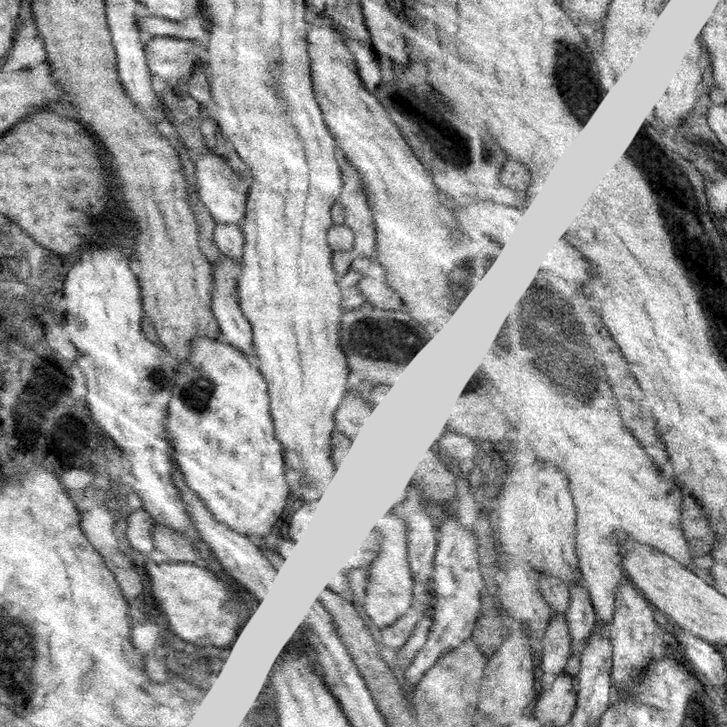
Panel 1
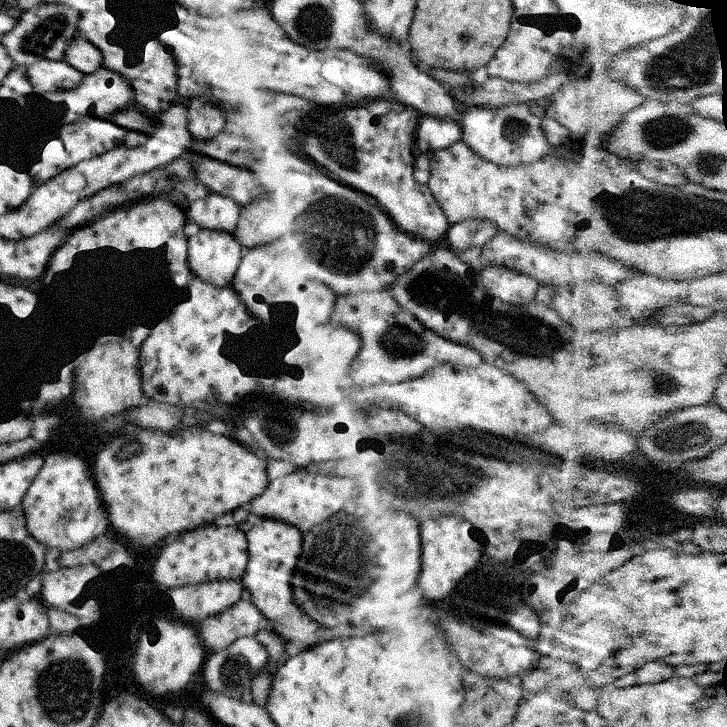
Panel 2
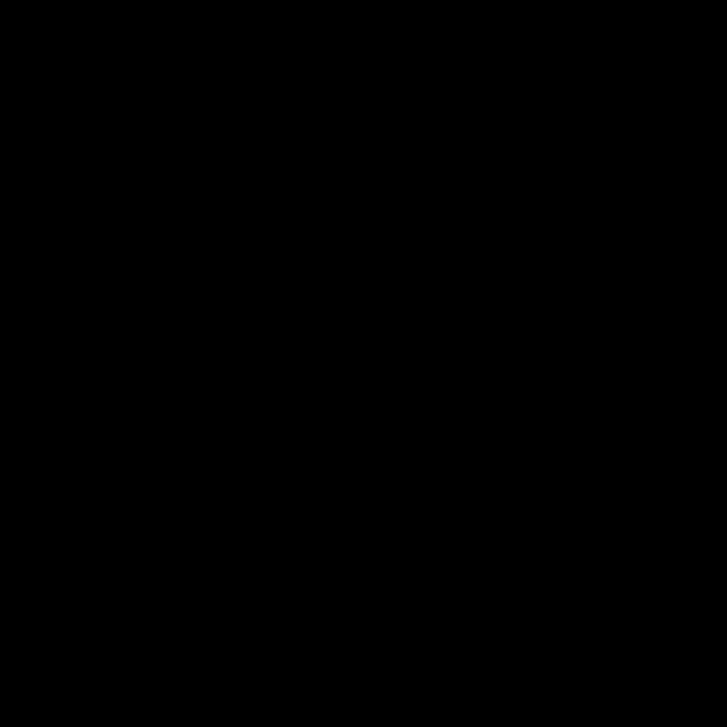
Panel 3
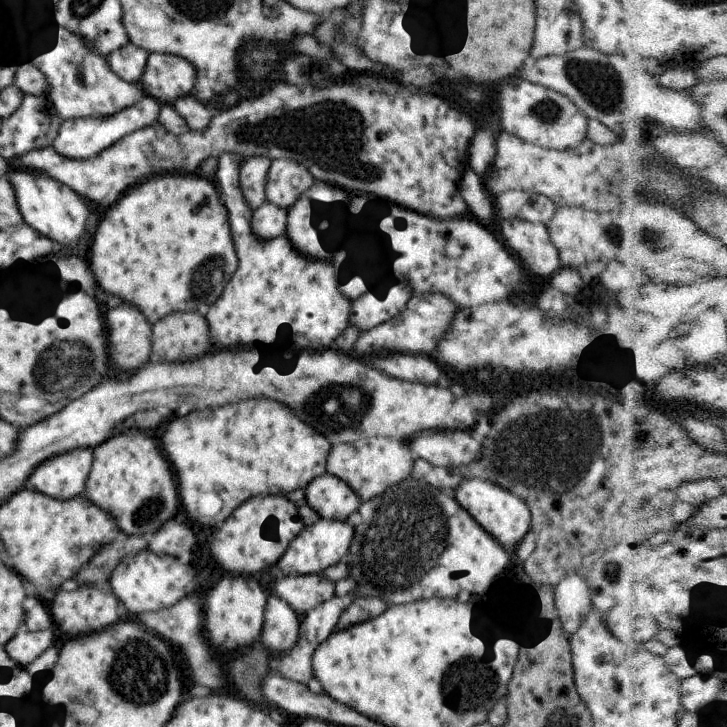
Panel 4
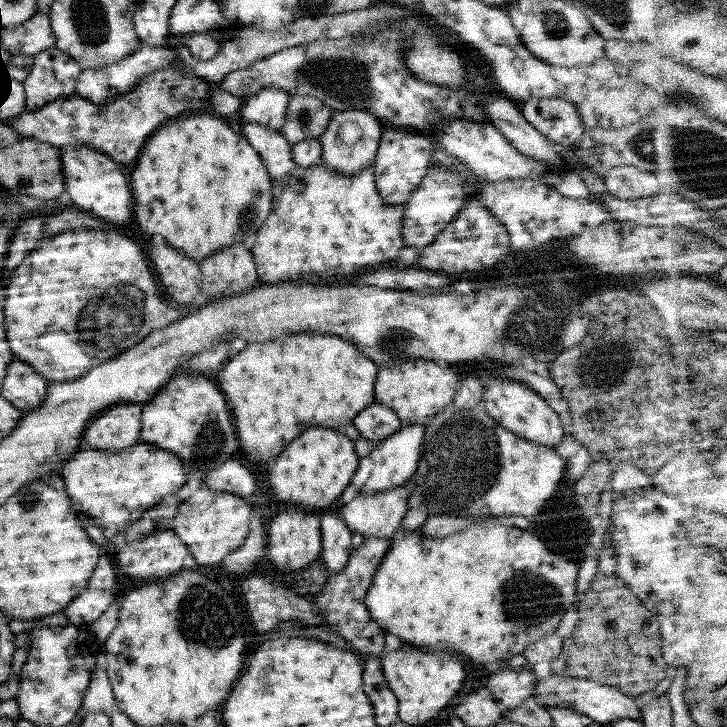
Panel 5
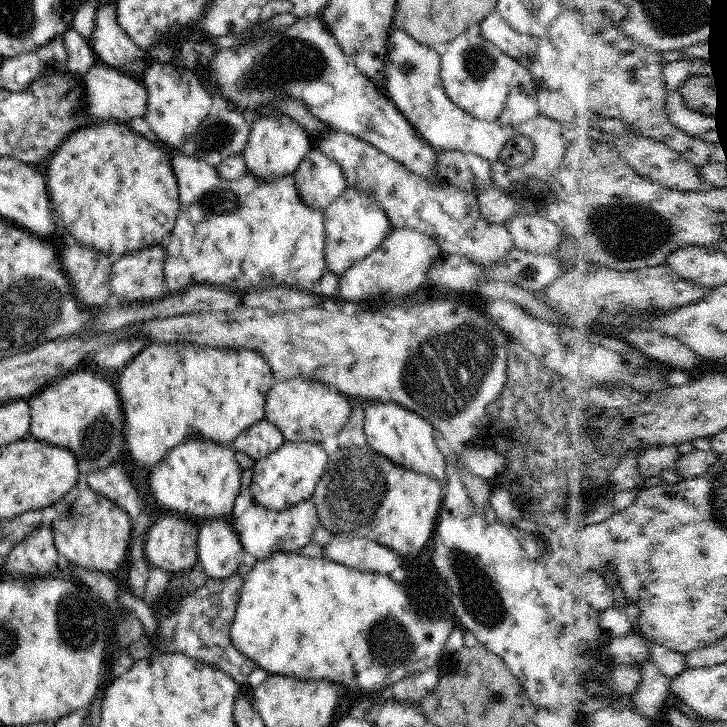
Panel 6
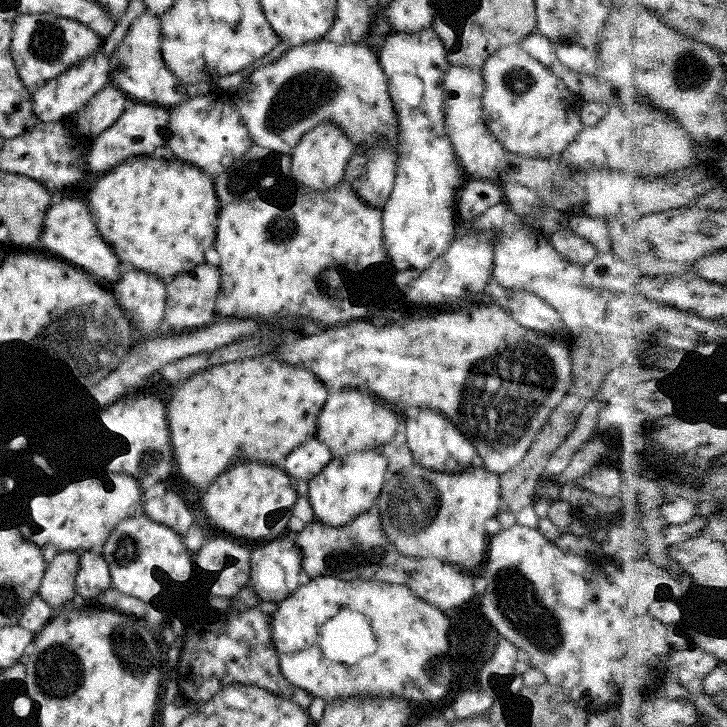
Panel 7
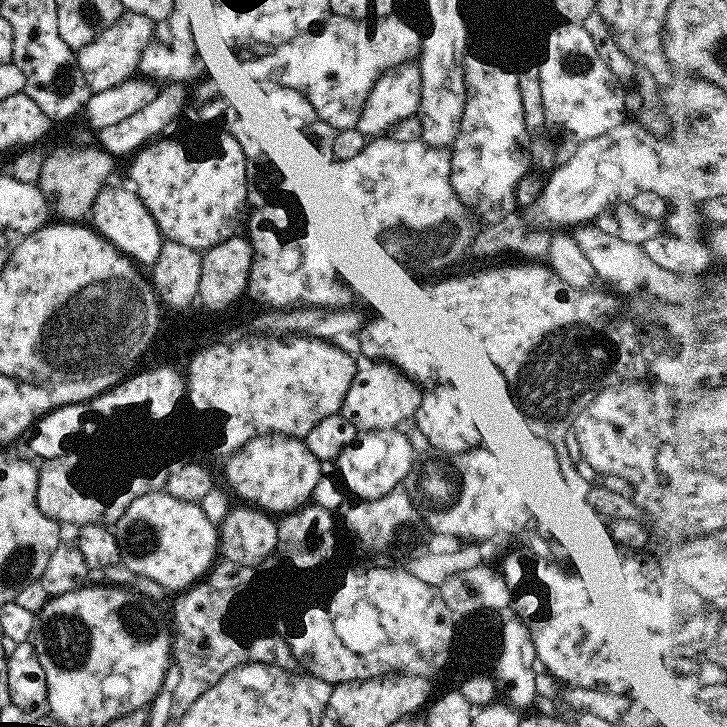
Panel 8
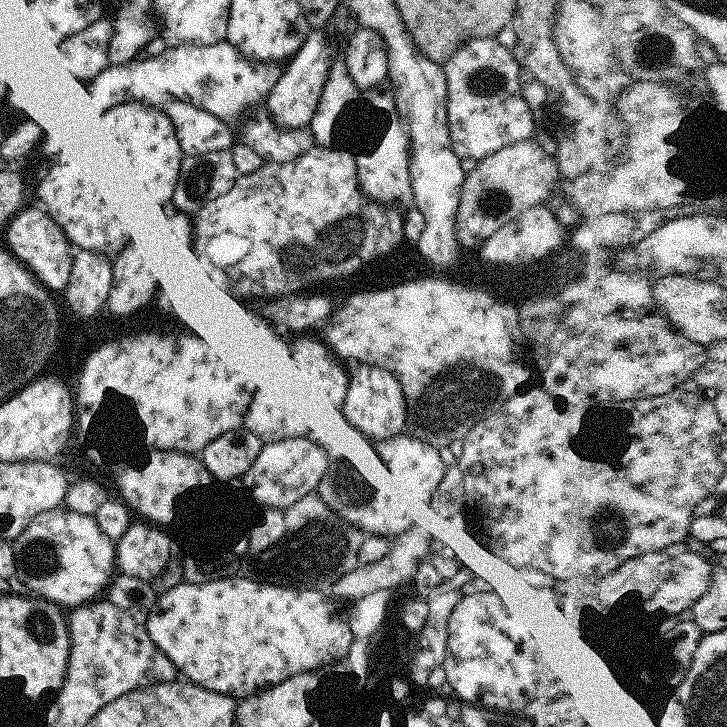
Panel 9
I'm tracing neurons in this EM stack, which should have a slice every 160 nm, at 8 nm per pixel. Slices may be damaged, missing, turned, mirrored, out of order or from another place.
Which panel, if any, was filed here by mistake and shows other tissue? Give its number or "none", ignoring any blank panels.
1

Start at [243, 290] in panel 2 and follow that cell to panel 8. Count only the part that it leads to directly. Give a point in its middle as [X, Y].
[397, 96]

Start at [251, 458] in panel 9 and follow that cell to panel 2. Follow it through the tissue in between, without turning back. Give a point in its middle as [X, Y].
[274, 548]

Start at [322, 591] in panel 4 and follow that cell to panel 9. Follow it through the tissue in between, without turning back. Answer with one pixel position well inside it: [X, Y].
[299, 548]

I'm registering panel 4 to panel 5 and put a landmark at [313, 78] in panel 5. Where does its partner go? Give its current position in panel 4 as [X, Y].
[286, 136]

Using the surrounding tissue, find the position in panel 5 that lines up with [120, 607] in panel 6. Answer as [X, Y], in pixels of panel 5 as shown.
[246, 591]

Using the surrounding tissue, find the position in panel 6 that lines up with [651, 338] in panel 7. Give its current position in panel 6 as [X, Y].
[601, 316]

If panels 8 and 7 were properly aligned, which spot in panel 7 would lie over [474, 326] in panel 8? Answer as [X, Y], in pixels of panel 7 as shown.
[418, 352]

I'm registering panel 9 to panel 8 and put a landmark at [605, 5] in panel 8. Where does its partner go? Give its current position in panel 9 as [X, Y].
[522, 20]

